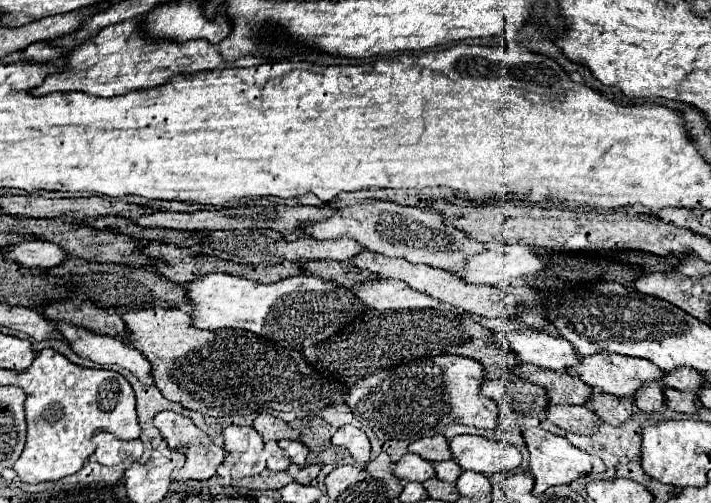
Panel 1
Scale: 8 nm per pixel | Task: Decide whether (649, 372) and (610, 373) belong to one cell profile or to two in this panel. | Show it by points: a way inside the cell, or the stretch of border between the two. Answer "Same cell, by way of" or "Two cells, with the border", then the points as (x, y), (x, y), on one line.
Same cell, by way of (632, 366)

